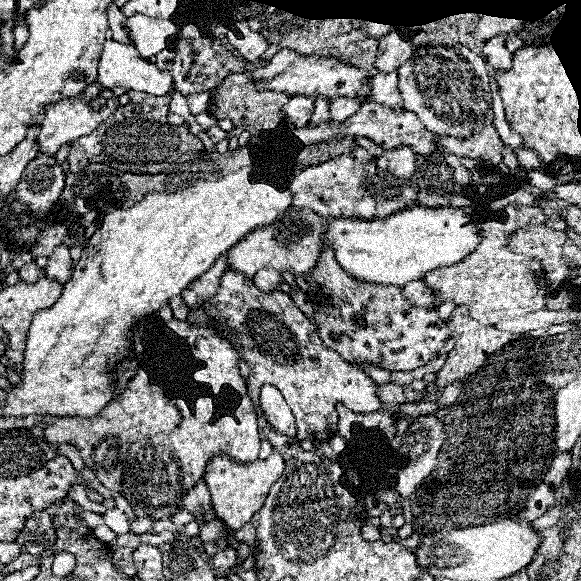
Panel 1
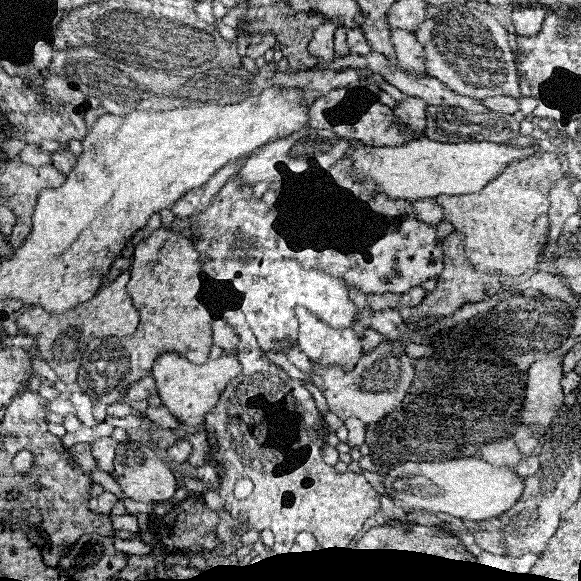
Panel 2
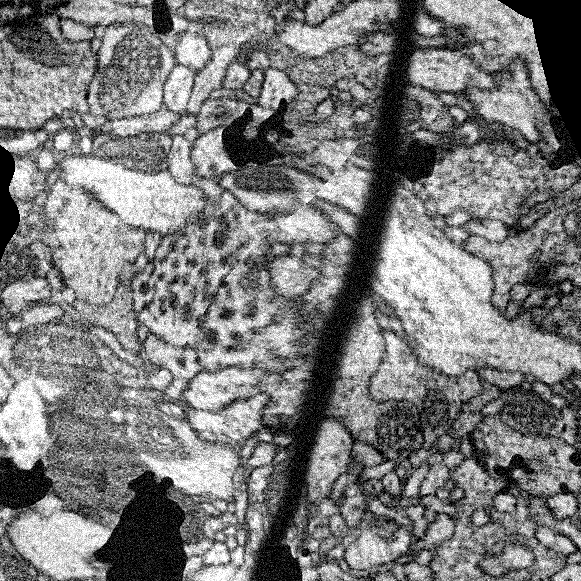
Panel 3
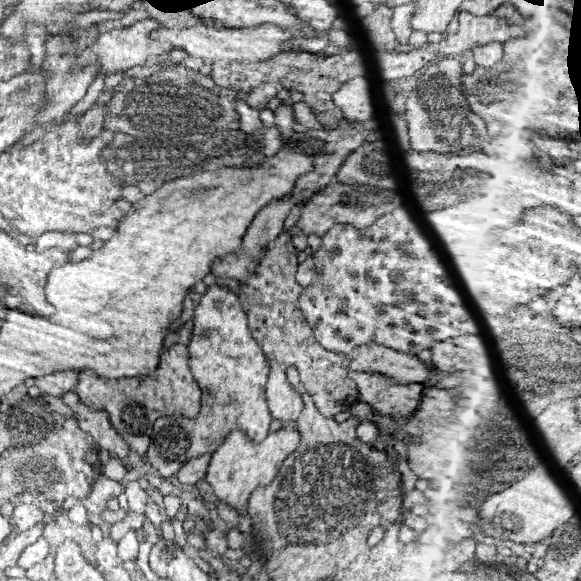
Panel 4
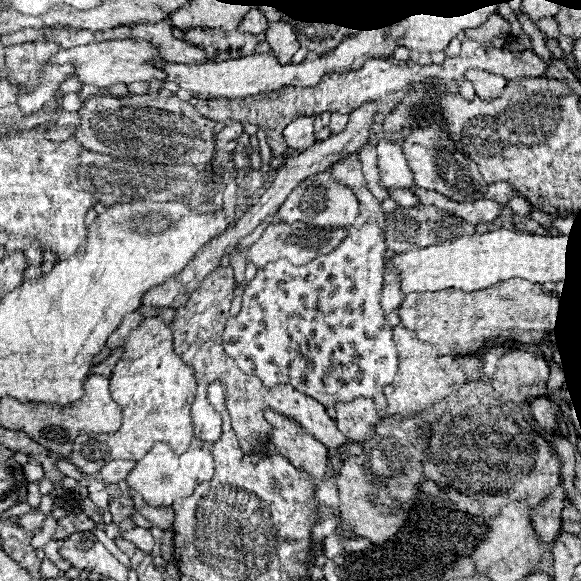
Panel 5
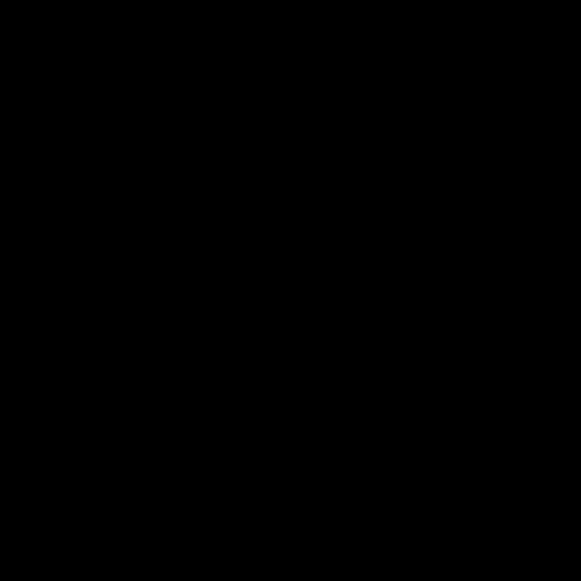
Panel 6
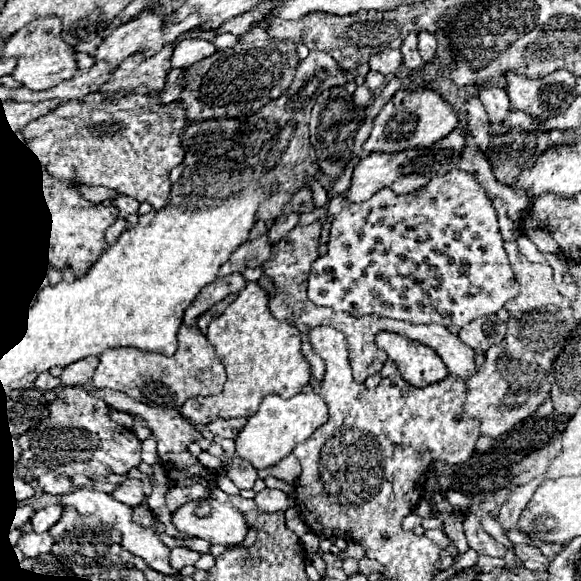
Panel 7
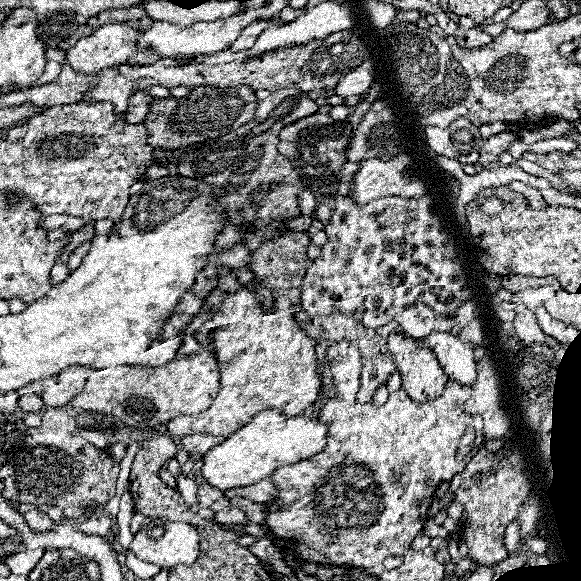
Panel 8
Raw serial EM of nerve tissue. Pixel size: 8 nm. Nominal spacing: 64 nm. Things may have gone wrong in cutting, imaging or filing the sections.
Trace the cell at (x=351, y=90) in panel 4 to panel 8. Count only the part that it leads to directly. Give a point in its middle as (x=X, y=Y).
(x=356, y=83)

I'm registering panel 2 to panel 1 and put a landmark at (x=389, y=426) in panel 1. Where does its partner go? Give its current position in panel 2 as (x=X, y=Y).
(x=352, y=348)

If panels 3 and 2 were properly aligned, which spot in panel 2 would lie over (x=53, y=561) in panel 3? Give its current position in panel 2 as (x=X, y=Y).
(x=482, y=505)

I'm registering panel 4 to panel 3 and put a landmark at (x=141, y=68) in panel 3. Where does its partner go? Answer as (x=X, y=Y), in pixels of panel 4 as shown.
(x=431, y=102)

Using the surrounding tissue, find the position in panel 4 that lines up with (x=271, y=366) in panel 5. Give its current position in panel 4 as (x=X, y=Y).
(x=349, y=331)

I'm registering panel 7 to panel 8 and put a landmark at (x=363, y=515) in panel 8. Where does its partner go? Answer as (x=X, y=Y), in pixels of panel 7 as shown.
(x=360, y=485)

